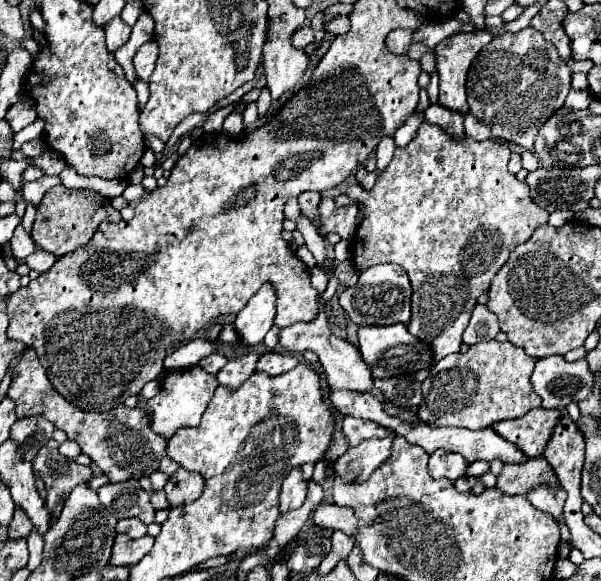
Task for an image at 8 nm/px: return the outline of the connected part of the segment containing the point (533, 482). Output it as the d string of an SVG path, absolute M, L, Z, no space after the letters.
M544 456L532 458L526 466L514 466L514 464L504 466L496 484L496 488L502 490L504 494L520 494L520 496L526 496L528 492L540 486L548 486L552 490L560 486L554 470L550 468Z

